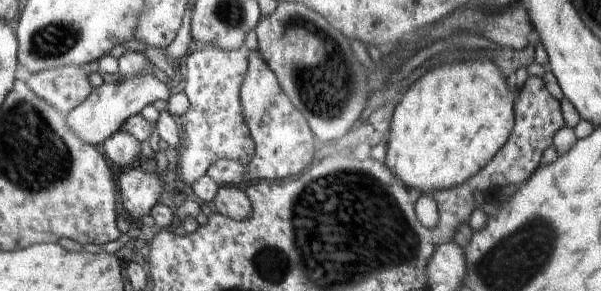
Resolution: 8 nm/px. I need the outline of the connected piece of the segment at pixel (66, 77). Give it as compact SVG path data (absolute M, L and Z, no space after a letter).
M74 65L35 72L26 86L63 115L86 102L93 92L88 76Z

